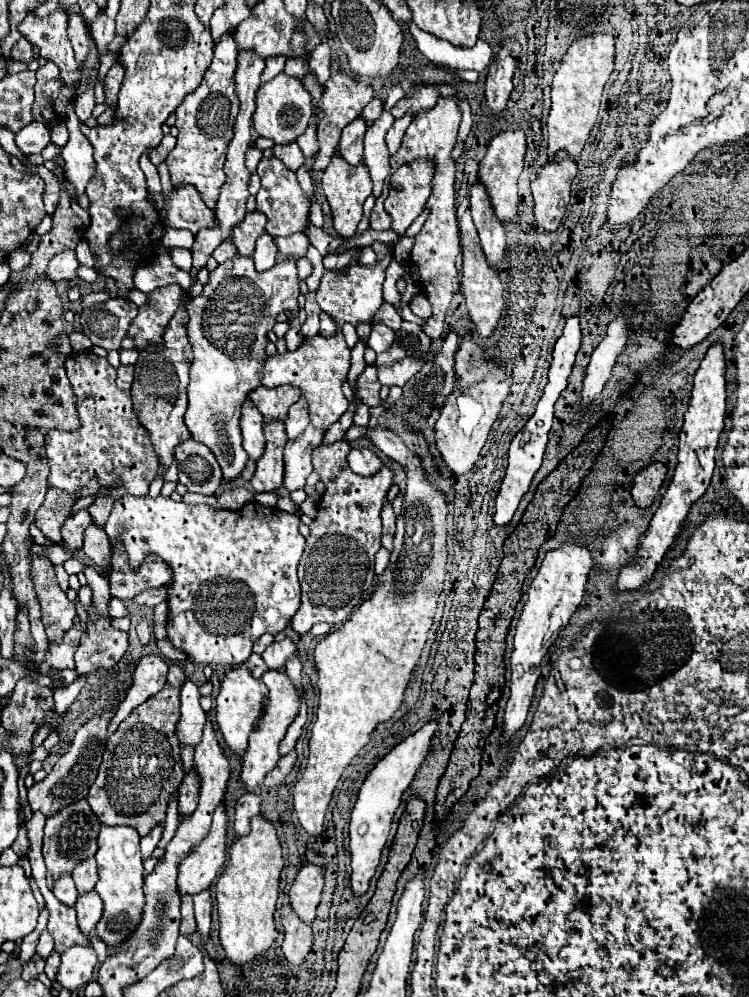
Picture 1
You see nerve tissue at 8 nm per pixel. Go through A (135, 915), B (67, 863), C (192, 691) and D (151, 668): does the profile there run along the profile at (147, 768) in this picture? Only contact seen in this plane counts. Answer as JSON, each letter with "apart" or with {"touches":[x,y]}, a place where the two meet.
{"A":{"touches":[124,825]},"B":{"touches":[93,812]},"C":{"touches":[179,712]},"D":{"touches":[142,702]}}

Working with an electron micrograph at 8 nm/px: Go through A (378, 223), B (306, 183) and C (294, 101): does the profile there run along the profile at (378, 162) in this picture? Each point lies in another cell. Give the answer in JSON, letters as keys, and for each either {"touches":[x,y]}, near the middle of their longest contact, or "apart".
{"A":{"touches":[382,186]},"B":"apart","C":"apart"}

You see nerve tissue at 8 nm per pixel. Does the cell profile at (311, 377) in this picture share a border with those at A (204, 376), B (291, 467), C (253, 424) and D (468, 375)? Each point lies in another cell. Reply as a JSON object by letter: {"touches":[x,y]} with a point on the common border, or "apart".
{"A":{"touches":[262,370]},"B":{"touches":[316,426]},"C":"apart","D":"apart"}

